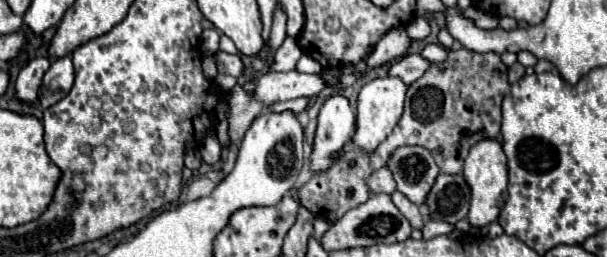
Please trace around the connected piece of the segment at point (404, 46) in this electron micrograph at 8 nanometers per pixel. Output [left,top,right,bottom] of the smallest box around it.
[366,28,410,68]

